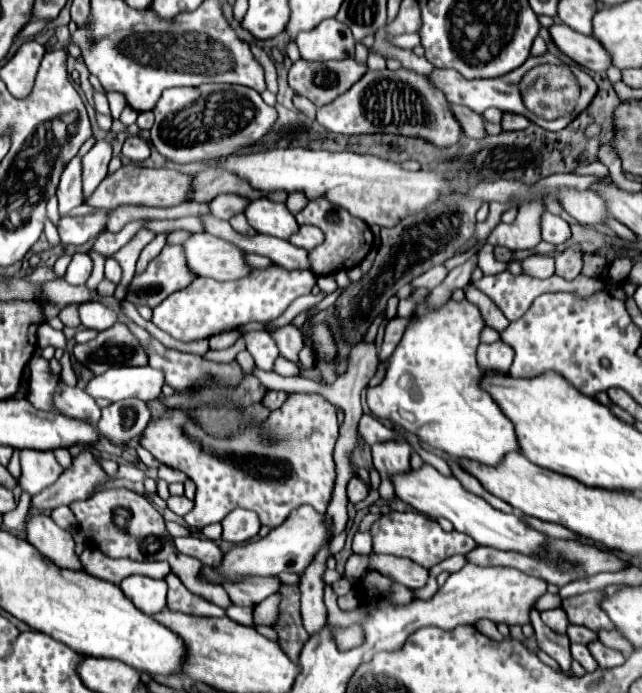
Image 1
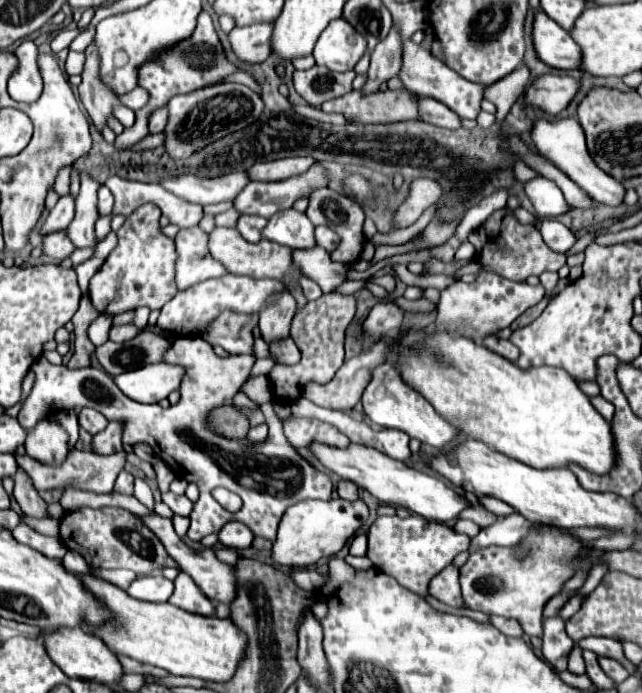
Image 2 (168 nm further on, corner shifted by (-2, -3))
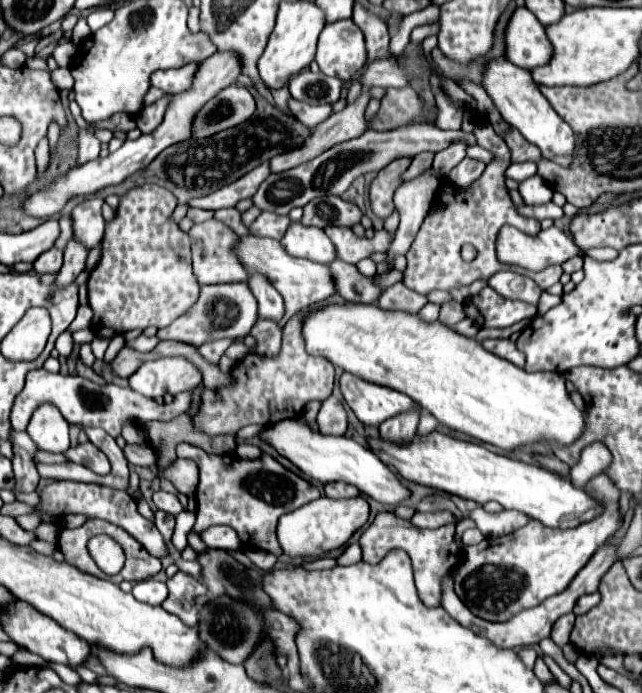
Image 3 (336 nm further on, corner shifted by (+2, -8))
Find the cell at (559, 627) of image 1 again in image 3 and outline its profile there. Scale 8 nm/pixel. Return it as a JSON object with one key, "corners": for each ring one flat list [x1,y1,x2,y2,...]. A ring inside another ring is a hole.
{"corners":[[598,592,586,594,586,596,582,596,582,598,576,602,574,614,584,614,584,612,588,612,590,608,594,608,598,602,600,602,600,594,598,594]]}

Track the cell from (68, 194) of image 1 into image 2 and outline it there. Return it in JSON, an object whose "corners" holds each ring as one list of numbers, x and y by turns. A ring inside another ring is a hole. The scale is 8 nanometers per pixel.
{"corners":[[70,195,60,197,60,201,56,203,56,207,50,211,48,219,44,221,40,233,48,235,48,233,56,233,56,231,64,231,70,225,70,219,74,217,74,199]]}

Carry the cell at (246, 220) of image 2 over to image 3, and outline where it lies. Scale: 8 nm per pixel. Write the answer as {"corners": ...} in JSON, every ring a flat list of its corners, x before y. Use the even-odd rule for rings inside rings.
{"corners":[[264,212,248,226,248,232,254,236,266,236,266,238,280,240,288,224,290,224,288,216,274,216,272,212]]}

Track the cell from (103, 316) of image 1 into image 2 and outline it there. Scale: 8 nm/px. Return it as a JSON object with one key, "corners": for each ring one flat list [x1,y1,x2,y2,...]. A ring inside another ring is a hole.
{"corners":[[120,325,120,327,112,327,110,329,110,341,114,343,122,343,122,341,128,341,128,339,134,339,142,329,134,327,134,325]]}

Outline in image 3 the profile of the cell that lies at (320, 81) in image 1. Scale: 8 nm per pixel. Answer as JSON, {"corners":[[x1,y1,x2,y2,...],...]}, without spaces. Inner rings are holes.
{"corners":[[302,70,300,74,290,78,290,94,294,100,302,100,306,104,334,104,342,92,342,80,314,74,310,70]]}

